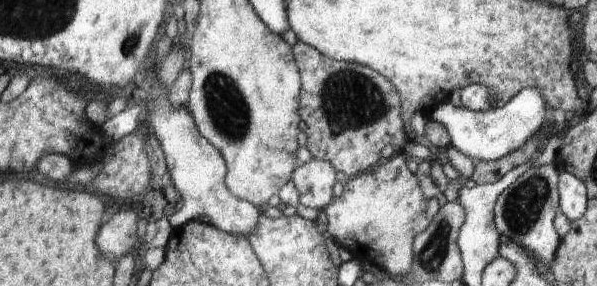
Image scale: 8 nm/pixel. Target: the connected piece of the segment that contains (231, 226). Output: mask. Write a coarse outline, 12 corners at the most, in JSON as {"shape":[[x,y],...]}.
{"shape":[[157,76],[149,122],[182,209],[175,229],[204,215],[247,237],[262,214],[227,187],[219,148],[187,107],[173,109]]}

